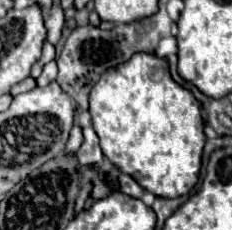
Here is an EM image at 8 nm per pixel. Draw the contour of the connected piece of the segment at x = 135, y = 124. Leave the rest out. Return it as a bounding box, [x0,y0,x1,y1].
[89,52,205,198]

